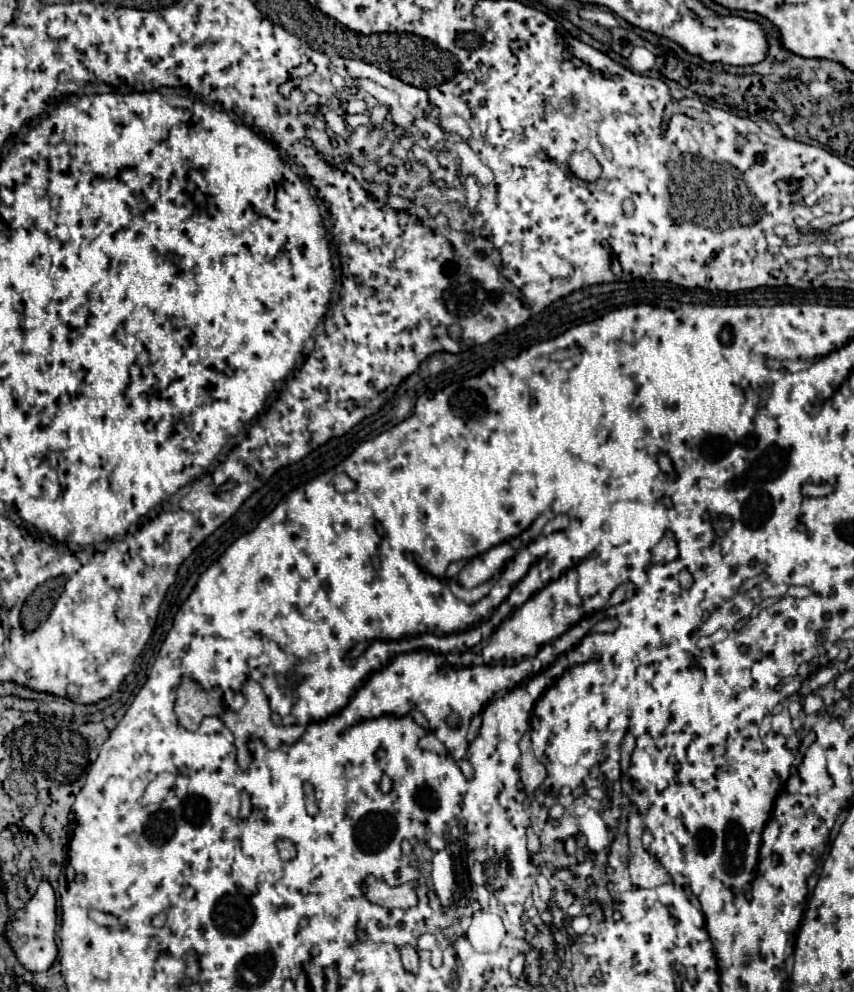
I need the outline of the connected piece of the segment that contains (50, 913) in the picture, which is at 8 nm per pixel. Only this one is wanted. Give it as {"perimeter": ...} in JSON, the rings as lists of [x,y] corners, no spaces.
{"perimeter":[[[41,882],[35,896],[25,904],[23,910],[17,910],[13,920],[6,925],[5,936],[8,939],[19,964],[27,968],[33,974],[45,972],[51,968],[51,964],[57,958],[56,940],[56,903],[57,899],[53,894],[53,888],[49,882]]]}

